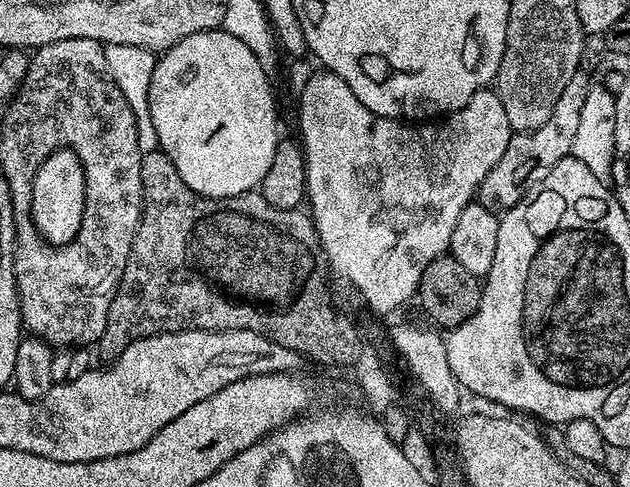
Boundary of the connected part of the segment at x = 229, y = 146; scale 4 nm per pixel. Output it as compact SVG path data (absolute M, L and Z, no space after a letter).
M215 30L213 32L197 32L172 46L167 52L157 57L154 69L152 70L152 82L148 86L148 106L152 114L152 126L156 126L156 138L158 147L164 155L176 166L180 178L192 186L192 190L201 196L210 196L214 200L239 196L245 192L257 189L262 183L264 174L268 174L268 166L272 166L272 154L276 154L276 146L280 139L278 133L278 108L274 105L274 90L270 86L271 77L264 74L264 66L256 62L256 54L240 42L240 38L232 38L232 34Z

